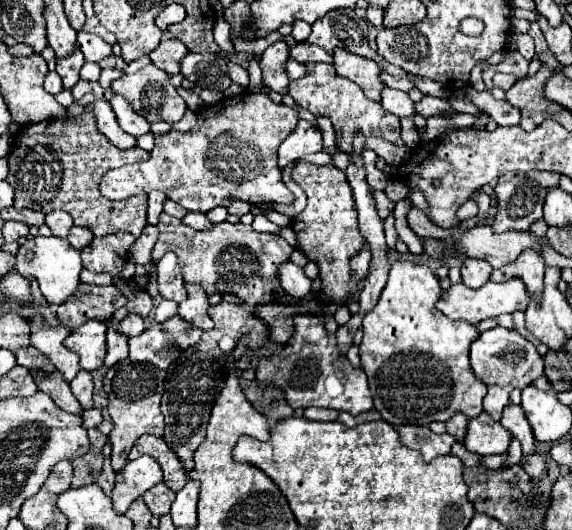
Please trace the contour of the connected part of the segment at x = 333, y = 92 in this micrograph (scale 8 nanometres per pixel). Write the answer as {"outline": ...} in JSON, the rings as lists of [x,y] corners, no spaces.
{"outline":[[[310,63],[308,65],[308,75],[296,81],[290,81],[290,91],[288,95],[304,109],[308,109],[314,115],[326,115],[336,129],[336,137],[338,137],[338,145],[340,151],[348,153],[352,149],[352,141],[354,141],[354,133],[362,133],[366,137],[374,135],[374,137],[382,137],[390,143],[396,143],[400,139],[400,119],[392,113],[388,113],[378,101],[372,101],[368,97],[364,97],[364,91],[340,77],[332,65],[328,63]]]}

